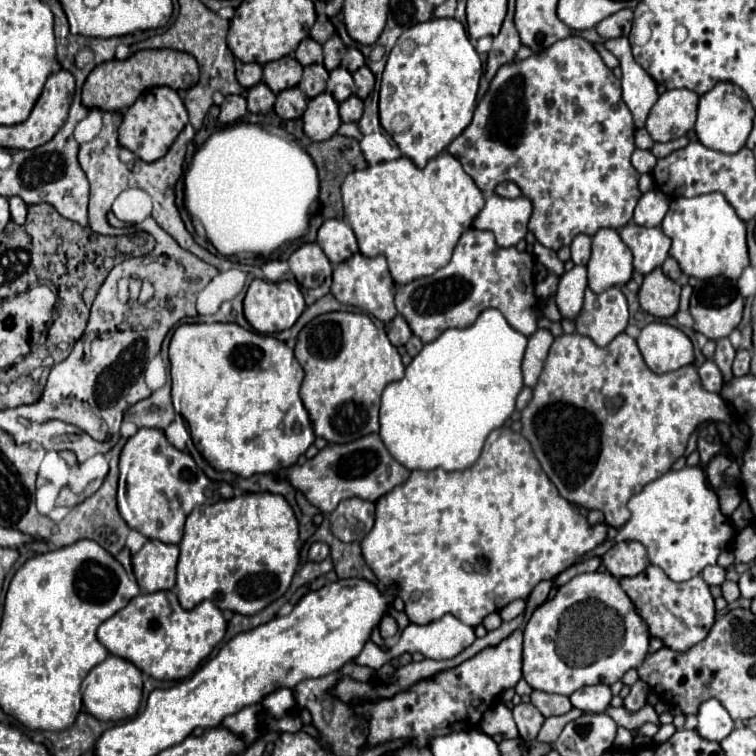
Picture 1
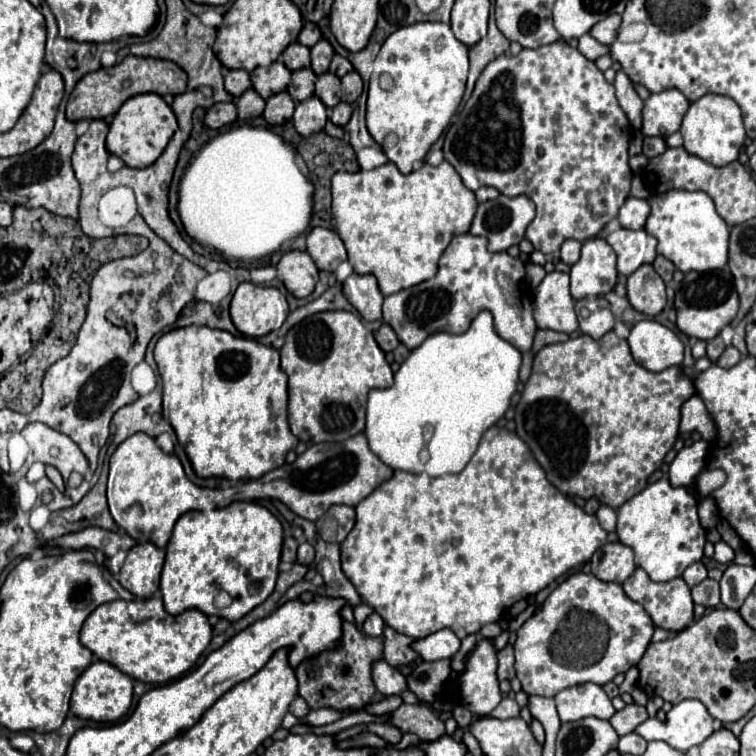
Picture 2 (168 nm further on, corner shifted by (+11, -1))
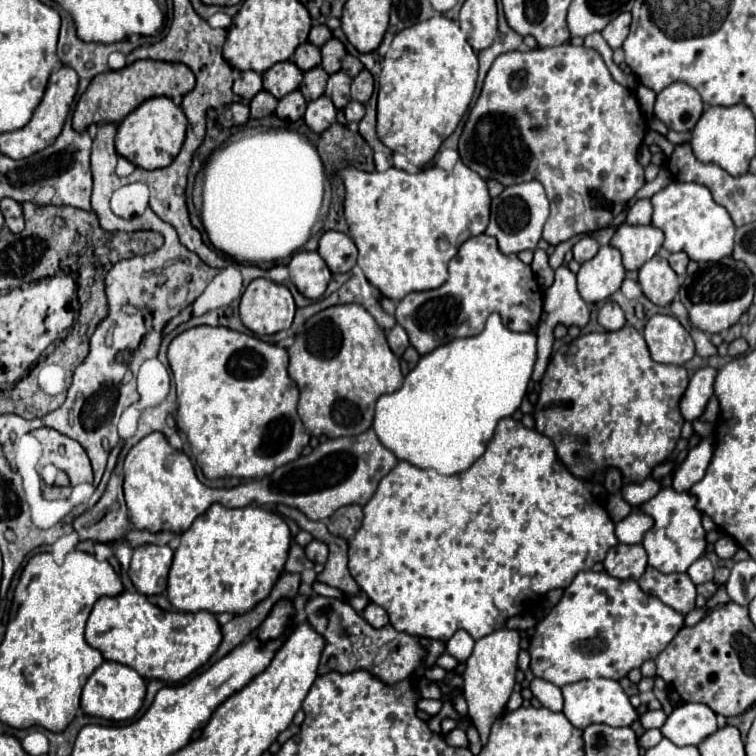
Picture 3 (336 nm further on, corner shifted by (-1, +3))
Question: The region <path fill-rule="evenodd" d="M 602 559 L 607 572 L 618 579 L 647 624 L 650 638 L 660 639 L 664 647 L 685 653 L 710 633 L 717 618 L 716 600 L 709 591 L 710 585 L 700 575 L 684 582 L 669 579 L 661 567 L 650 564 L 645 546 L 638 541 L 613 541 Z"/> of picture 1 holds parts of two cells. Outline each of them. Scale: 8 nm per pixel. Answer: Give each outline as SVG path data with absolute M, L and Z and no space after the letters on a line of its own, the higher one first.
M613 541L602 559L607 572L618 580L639 575L650 564L645 546L638 541Z
M649 564L639 575L635 575L634 577L620 577L618 581L623 591L627 593L627 597L635 605L638 615L647 624L650 638L660 639L664 647L669 647L673 651L677 651L678 653L689 651L691 647L697 645L697 643L701 643L707 637L712 625L715 623L717 618L716 600L711 591L709 591L710 585L707 585L707 582L700 575L692 577L689 581L675 582L667 577L661 567Z

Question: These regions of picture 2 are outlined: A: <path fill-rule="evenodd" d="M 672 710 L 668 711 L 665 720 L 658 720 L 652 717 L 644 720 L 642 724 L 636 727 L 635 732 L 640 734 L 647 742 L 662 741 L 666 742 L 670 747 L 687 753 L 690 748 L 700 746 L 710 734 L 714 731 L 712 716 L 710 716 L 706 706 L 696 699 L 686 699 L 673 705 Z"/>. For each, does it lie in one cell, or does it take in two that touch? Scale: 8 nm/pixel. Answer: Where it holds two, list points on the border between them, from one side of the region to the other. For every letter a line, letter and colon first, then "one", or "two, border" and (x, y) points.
A: one

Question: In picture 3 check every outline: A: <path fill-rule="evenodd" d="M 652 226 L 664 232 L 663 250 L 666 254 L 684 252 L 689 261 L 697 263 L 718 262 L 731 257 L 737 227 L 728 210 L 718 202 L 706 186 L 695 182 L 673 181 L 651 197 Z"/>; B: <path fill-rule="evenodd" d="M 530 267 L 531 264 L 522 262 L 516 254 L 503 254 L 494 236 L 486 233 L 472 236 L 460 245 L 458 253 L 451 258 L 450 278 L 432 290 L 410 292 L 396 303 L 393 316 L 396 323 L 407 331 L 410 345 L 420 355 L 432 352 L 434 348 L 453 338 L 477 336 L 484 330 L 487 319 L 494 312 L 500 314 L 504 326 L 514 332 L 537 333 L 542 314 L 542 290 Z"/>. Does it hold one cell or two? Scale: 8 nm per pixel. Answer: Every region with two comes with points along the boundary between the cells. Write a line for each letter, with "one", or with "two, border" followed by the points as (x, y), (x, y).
A: one
B: one

